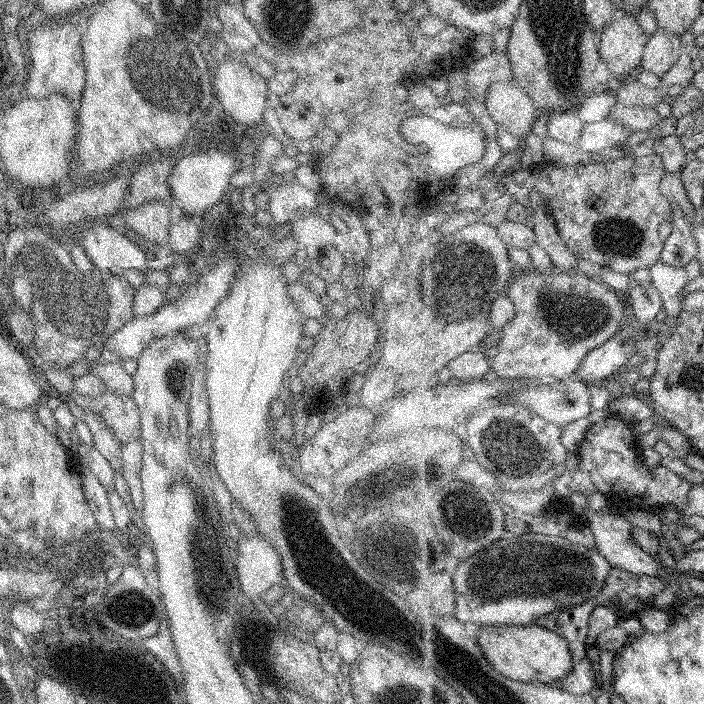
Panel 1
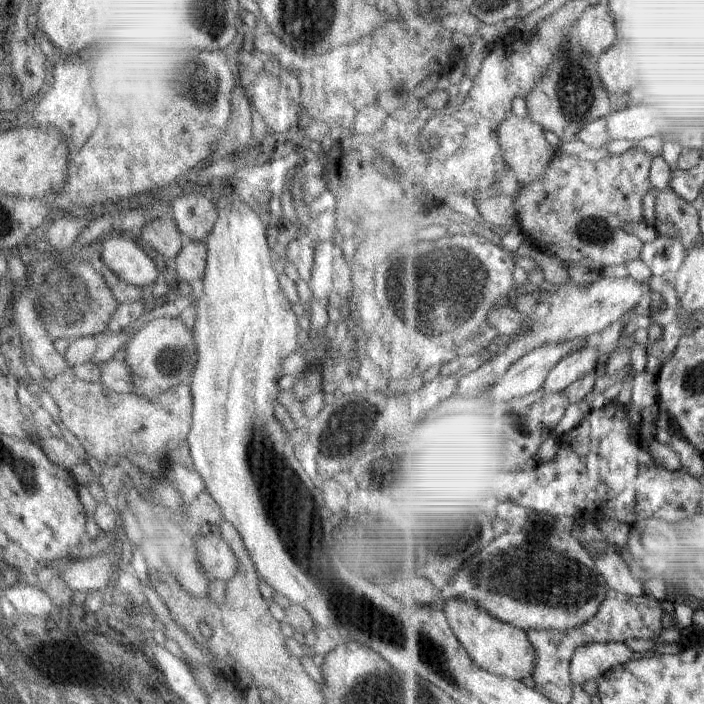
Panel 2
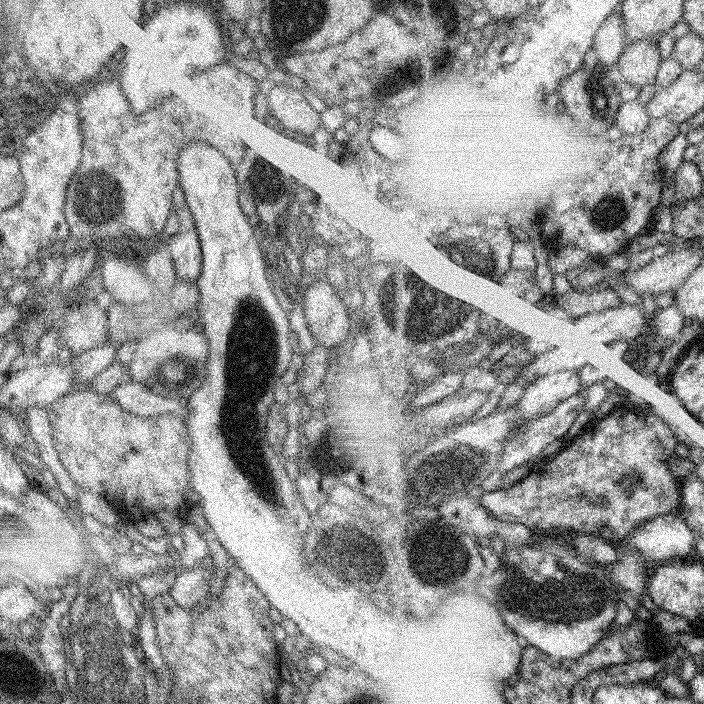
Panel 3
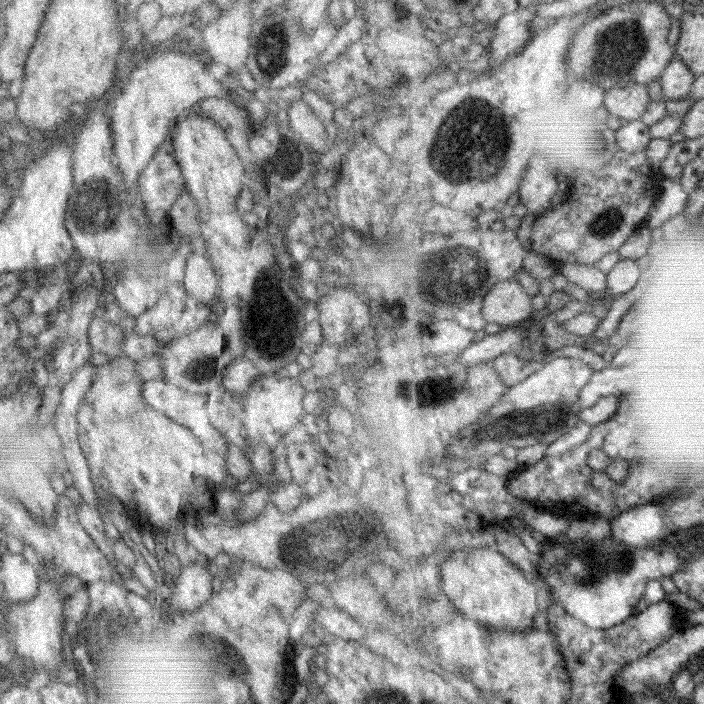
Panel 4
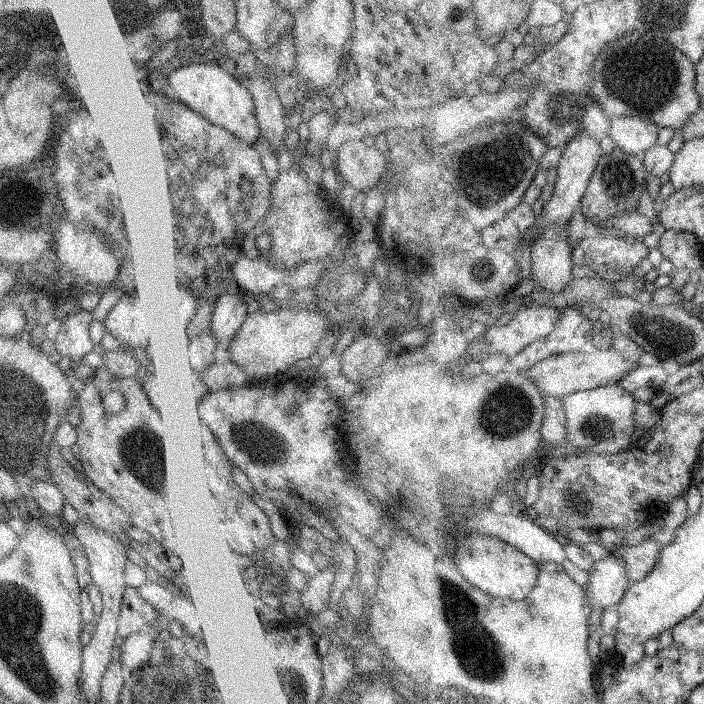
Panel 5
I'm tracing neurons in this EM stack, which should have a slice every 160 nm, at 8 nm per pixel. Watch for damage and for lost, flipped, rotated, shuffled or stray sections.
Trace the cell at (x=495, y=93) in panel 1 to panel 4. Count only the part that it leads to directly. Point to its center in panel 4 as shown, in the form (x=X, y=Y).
(x=539, y=187)

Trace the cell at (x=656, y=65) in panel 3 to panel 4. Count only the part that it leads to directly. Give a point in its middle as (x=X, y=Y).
(x=630, y=104)

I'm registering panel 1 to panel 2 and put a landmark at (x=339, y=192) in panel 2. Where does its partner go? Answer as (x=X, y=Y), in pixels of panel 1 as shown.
(x=322, y=192)

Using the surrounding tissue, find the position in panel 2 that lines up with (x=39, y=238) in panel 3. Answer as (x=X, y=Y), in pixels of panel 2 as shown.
(x=44, y=231)

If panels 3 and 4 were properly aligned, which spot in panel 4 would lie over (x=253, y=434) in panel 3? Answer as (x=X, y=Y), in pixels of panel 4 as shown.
(x=264, y=412)

